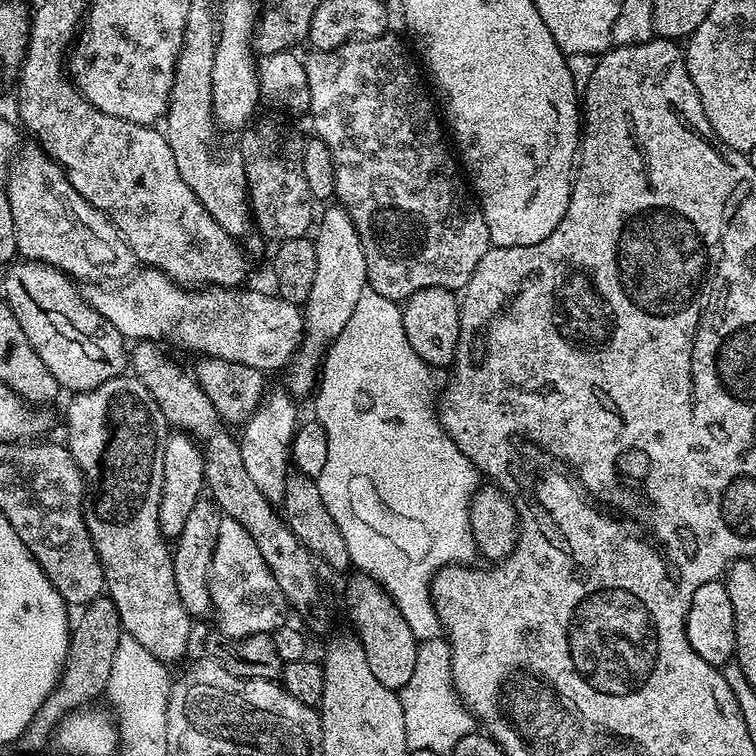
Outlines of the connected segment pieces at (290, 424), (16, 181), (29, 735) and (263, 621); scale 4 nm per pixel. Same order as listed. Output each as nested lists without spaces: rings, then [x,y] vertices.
[[[280,388],[265,391],[256,413],[243,425],[244,433],[238,436],[242,466],[246,466],[246,474],[250,474],[254,486],[258,486],[260,493],[271,502],[279,501],[284,492],[284,483],[290,473],[292,439],[298,427],[297,401],[291,392]]]
[[[23,148],[15,153],[10,175],[6,180],[10,210],[14,213],[14,228],[18,238],[17,253],[25,261],[49,264],[52,268],[58,268],[68,273],[76,282],[120,282],[131,277],[138,268],[136,255],[120,237],[118,229],[108,221],[108,215],[98,211],[89,200],[82,198],[82,194],[78,194],[78,190],[74,190],[63,168],[43,148]]]
[[[101,594],[93,604],[83,609],[80,621],[75,621],[68,637],[68,653],[64,659],[64,668],[60,671],[60,681],[56,689],[38,706],[38,714],[26,726],[23,734],[14,742],[24,752],[40,752],[49,747],[57,726],[71,712],[78,712],[89,707],[91,700],[105,695],[105,688],[110,682],[110,670],[113,669],[114,654],[117,653],[119,638],[122,635],[118,610],[107,595]]]
[[[227,518],[221,519],[218,526],[208,589],[211,611],[214,616],[216,612],[219,631],[225,637],[237,640],[263,632],[271,634],[285,627],[286,601],[282,590],[278,590],[278,582],[274,582],[270,566],[266,566],[266,558],[262,558],[262,550],[258,550],[254,538],[250,538],[241,524]]]

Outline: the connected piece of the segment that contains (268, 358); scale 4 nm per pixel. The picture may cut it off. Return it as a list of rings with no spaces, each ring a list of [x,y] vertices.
[[[149,267],[121,283],[117,292],[112,288],[115,287],[85,287],[84,298],[106,322],[110,322],[110,326],[123,334],[125,341],[173,340],[184,348],[200,352],[196,354],[245,364],[265,374],[271,373],[271,368],[283,369],[287,365],[301,347],[306,332],[304,314],[297,305],[264,292],[226,288],[193,290],[181,287],[164,272]]]

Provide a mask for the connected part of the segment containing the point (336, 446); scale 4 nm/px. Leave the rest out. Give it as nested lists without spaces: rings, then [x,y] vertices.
[[[363,289],[362,294],[358,294],[358,303],[354,305],[354,314],[350,314],[350,322],[346,322],[344,329],[327,345],[323,353],[322,367],[319,369],[318,383],[314,389],[315,419],[326,430],[326,466],[322,469],[322,474],[315,477],[318,490],[323,493],[329,510],[342,530],[342,538],[346,538],[346,550],[350,550],[352,568],[357,573],[369,576],[371,580],[377,580],[383,586],[384,591],[388,592],[392,601],[396,603],[406,626],[410,626],[410,630],[420,642],[439,637],[442,632],[441,622],[436,616],[430,599],[432,577],[442,568],[467,565],[472,562],[468,560],[476,556],[478,540],[470,522],[470,505],[472,497],[476,495],[482,484],[482,473],[476,469],[475,464],[470,463],[466,454],[462,454],[462,450],[458,450],[458,446],[440,425],[438,384],[436,388],[436,380],[432,375],[434,375],[433,369],[425,360],[418,358],[418,354],[414,352],[414,346],[410,346],[406,338],[401,305],[397,301],[378,294],[378,290],[372,289],[366,292]]]

